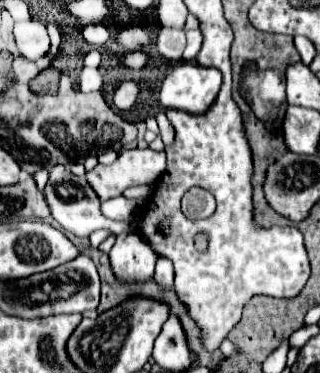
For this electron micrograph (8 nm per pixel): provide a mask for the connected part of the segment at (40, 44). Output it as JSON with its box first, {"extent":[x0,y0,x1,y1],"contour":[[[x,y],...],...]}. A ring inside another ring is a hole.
{"extent":[16,21,50,59],"contour":[[[24,21],[16,25],[16,47],[28,59],[38,59],[48,53],[50,37],[46,27],[36,21]]]}

